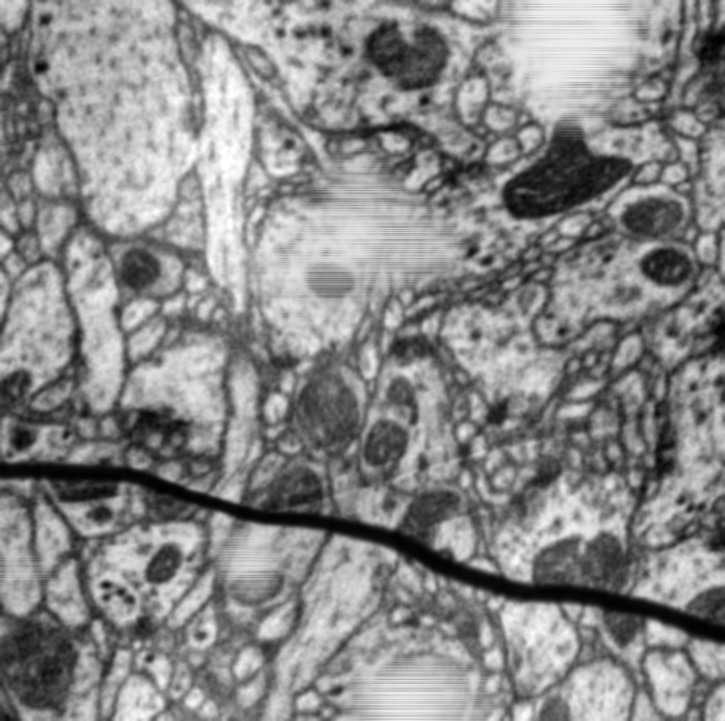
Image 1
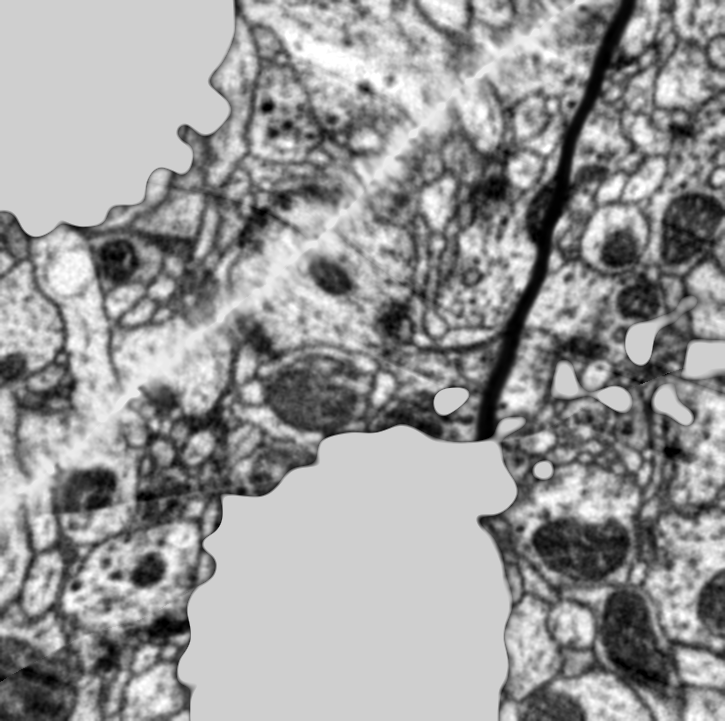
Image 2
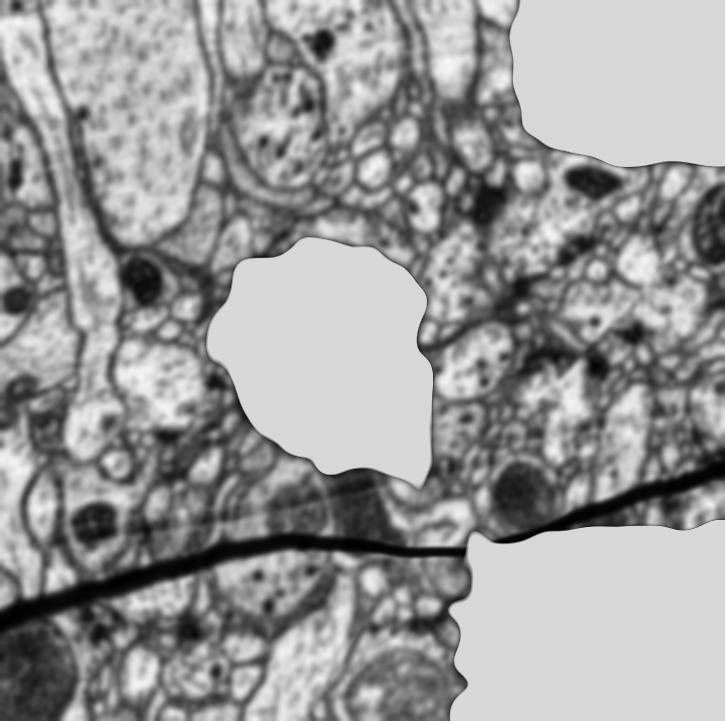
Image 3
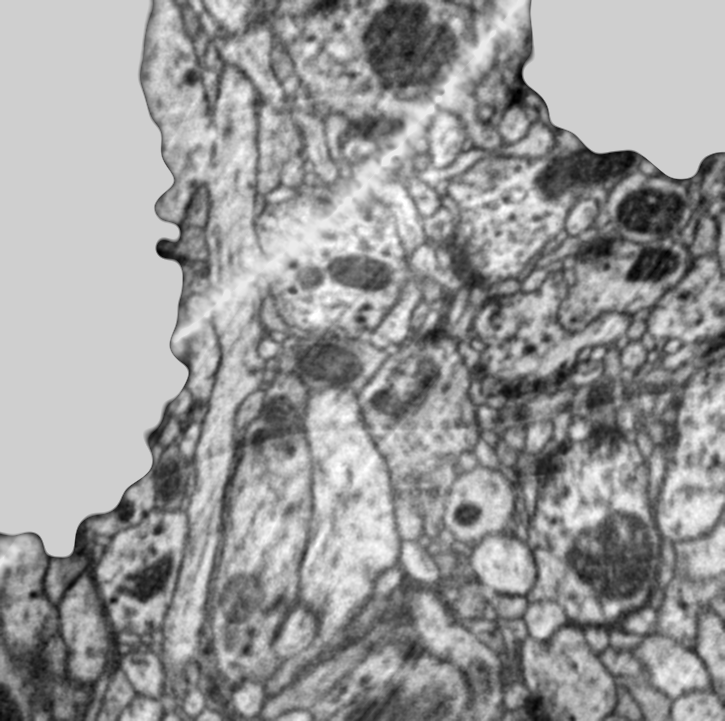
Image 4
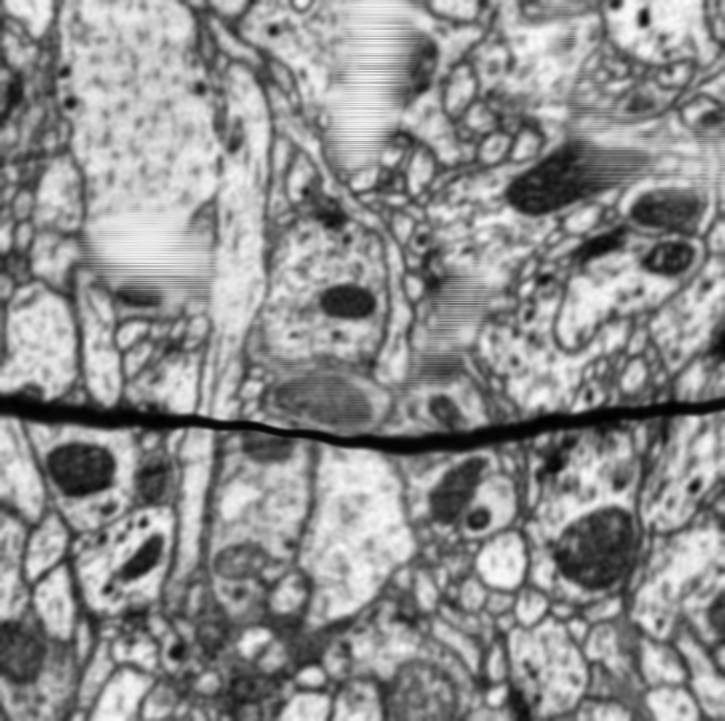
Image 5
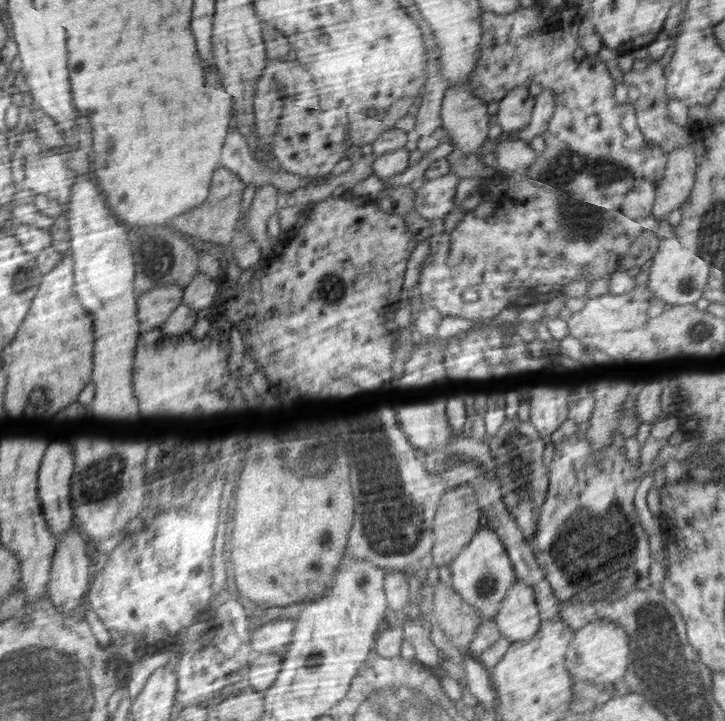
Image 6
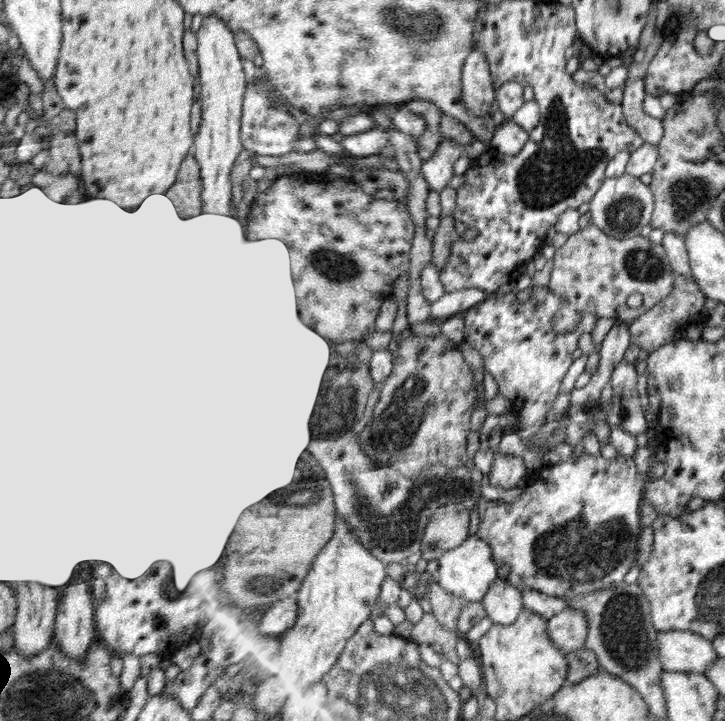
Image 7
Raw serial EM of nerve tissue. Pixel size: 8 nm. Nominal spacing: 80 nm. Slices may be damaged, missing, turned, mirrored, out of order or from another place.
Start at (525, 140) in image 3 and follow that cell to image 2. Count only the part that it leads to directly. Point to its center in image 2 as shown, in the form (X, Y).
(530, 118)

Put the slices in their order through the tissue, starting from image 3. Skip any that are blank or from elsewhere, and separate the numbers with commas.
3, 6, 2, 7, 1, 5, 4

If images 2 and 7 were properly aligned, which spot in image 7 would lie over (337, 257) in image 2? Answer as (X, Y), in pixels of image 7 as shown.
(331, 242)

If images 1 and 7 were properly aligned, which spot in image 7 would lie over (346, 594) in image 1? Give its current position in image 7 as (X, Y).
(340, 599)

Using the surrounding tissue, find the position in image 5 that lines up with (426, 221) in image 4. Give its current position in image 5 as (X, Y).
(404, 242)

